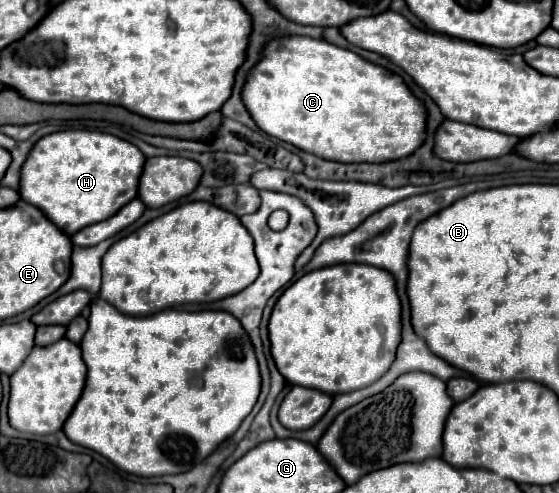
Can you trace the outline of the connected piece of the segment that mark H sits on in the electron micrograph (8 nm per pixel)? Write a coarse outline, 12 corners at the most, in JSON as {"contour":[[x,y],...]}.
{"contour":[[93,130],[43,136],[19,194],[67,236],[137,196],[145,156]]}

